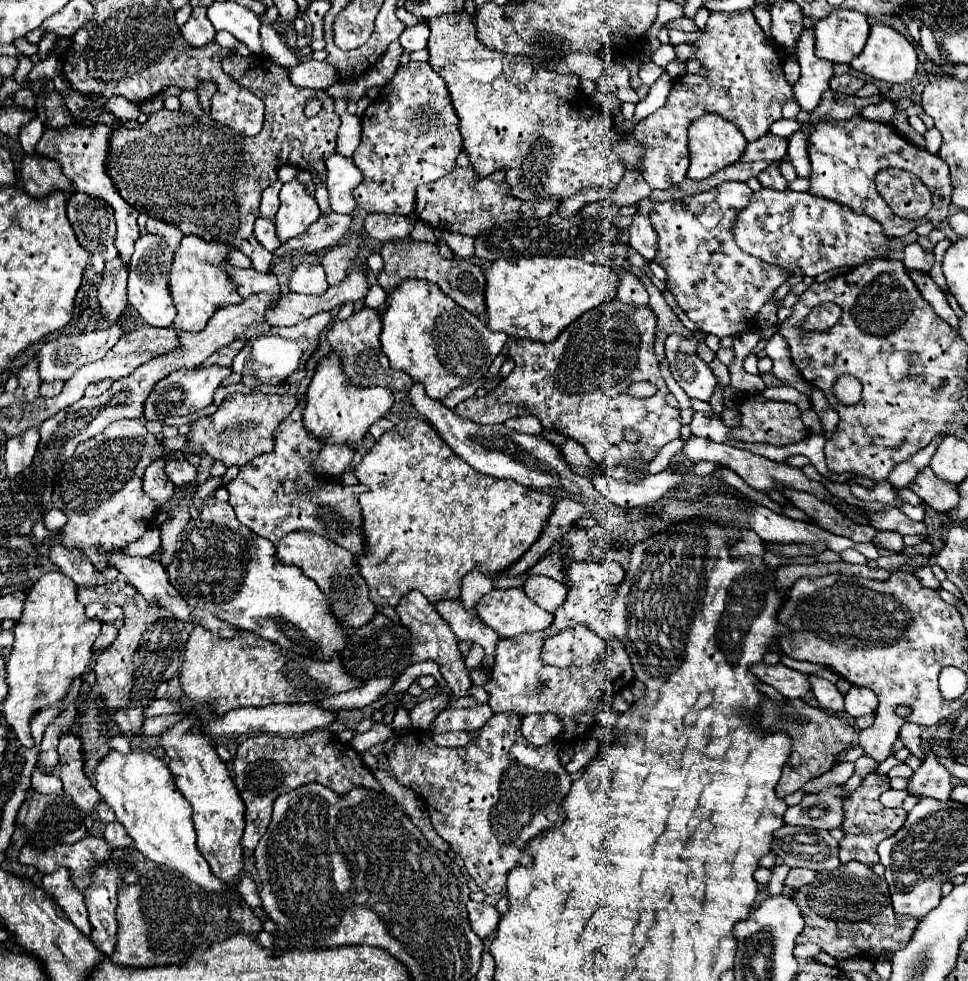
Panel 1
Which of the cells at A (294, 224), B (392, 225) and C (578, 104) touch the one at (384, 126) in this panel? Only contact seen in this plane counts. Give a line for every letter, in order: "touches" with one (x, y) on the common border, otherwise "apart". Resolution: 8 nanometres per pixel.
A: apart
B: touches (390, 214)
C: touches (451, 101)

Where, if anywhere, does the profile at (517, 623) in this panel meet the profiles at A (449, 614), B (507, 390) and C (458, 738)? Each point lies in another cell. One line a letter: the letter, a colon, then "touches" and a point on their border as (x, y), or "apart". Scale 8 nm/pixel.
A: touches (486, 624)
B: apart
C: apart

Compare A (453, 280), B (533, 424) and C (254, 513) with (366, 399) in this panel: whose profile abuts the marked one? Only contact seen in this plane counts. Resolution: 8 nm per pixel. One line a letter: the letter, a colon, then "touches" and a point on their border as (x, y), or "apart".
A: apart
B: apart
C: touches (306, 427)

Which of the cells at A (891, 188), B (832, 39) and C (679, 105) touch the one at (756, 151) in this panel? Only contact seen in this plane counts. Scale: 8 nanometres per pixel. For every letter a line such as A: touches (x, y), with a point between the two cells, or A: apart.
A: apart
B: apart
C: touches (759, 138)

